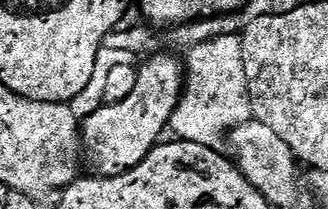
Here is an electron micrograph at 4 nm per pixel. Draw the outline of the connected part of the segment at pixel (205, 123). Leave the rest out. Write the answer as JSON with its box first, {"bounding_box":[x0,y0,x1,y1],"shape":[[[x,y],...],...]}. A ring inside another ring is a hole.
{"bounding_box":[170,35,252,147],"shape":[[[223,35],[187,52],[186,78],[180,103],[172,114],[170,131],[177,140],[216,147],[232,128],[252,118],[248,82],[242,69],[240,35]]]}

